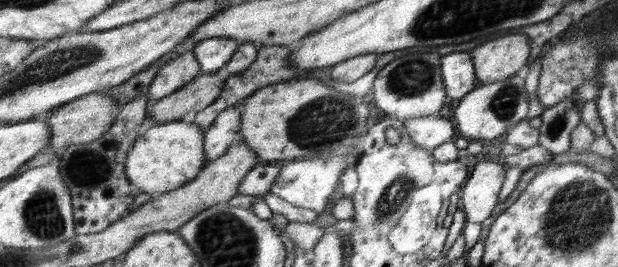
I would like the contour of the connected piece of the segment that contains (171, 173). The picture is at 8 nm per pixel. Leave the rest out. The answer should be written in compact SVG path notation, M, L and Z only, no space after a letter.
M175 120L158 123L136 142L127 162L128 177L134 185L155 196L171 192L194 180L208 163L206 133L194 123Z

